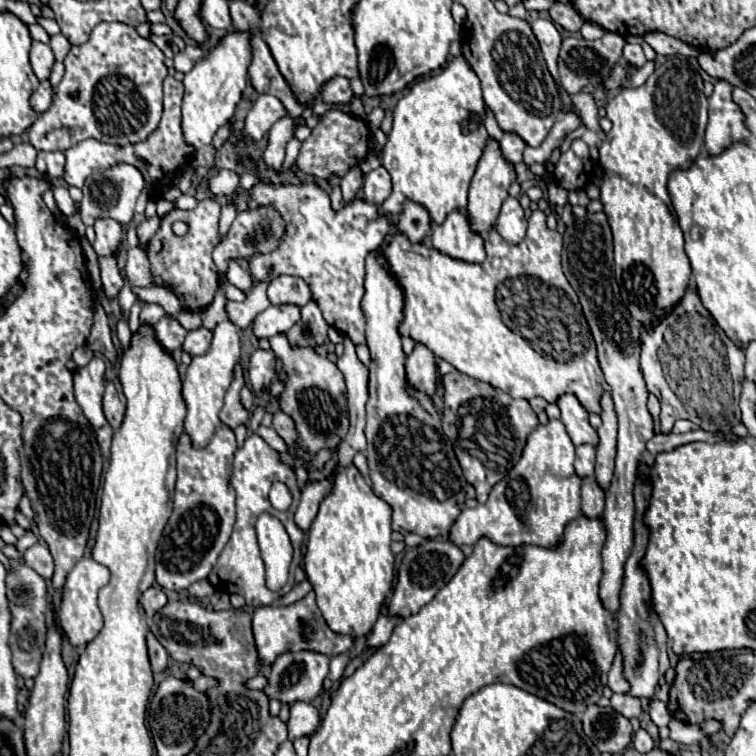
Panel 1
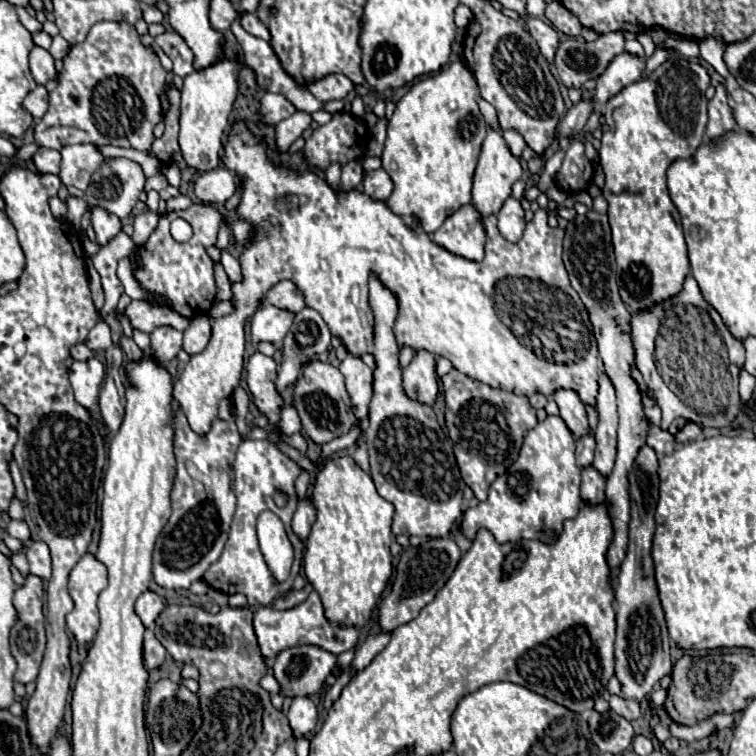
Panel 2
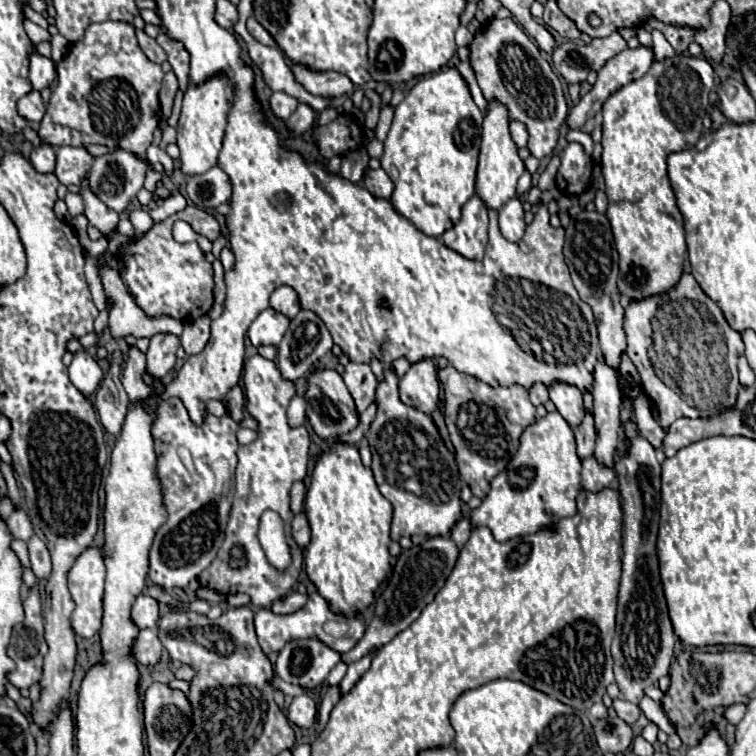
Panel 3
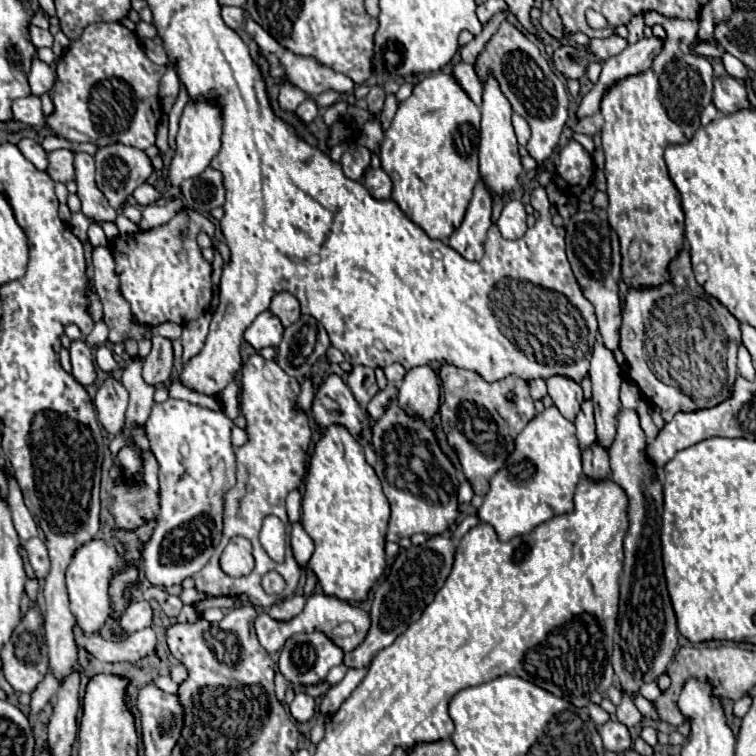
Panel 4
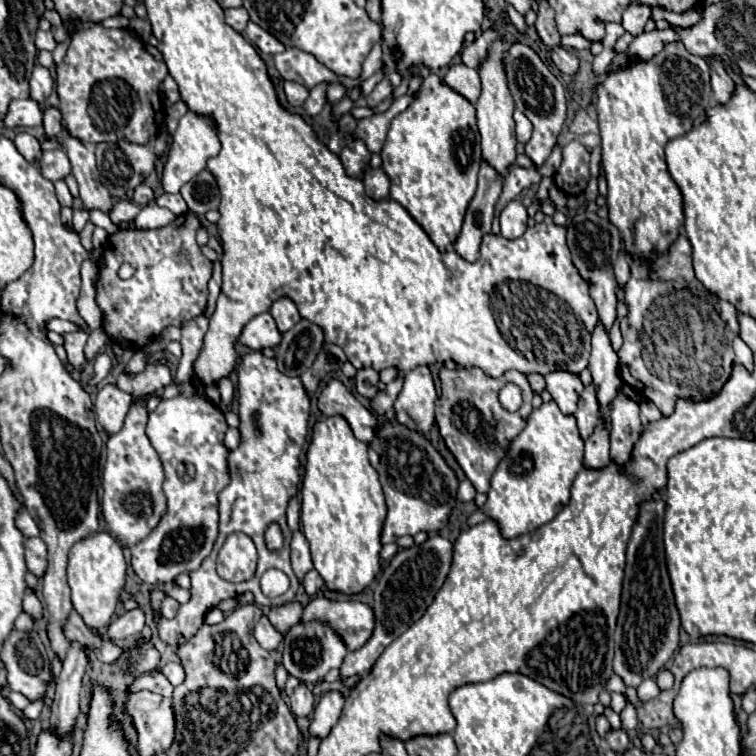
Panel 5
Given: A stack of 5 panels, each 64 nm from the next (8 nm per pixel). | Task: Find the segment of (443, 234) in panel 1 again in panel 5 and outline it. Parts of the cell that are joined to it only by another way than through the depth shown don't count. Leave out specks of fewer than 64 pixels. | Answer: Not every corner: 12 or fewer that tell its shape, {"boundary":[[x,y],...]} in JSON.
{"boundary":[[480,164],[478,190],[468,206],[454,250],[480,258],[490,232],[502,178]]}

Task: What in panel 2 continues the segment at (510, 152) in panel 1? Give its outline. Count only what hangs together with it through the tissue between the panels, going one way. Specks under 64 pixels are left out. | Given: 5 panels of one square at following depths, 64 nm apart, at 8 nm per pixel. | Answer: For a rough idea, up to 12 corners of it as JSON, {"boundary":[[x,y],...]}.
{"boundary":[[516,130],[502,132],[506,146],[516,158],[526,148],[524,138]]}

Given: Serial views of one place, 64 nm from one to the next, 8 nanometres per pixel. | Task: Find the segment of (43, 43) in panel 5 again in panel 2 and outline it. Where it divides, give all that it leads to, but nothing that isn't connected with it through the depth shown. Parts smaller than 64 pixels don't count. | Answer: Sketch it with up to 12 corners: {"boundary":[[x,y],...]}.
{"boundary":[[14,6],[20,22],[30,30],[42,30],[36,16],[22,6]]}

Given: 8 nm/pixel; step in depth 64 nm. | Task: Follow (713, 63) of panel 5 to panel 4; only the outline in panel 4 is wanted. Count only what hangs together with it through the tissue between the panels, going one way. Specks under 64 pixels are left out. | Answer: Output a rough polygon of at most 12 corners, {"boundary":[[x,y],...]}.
{"boundary":[[714,80],[712,102],[722,114],[750,108],[746,86]]}

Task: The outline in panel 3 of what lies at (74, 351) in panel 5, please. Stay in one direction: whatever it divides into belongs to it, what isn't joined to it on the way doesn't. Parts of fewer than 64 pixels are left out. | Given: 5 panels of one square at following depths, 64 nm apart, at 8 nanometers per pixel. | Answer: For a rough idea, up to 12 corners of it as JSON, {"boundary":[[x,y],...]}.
{"boundary":[[86,350],[74,354],[68,372],[86,398],[102,380],[100,364]]}

